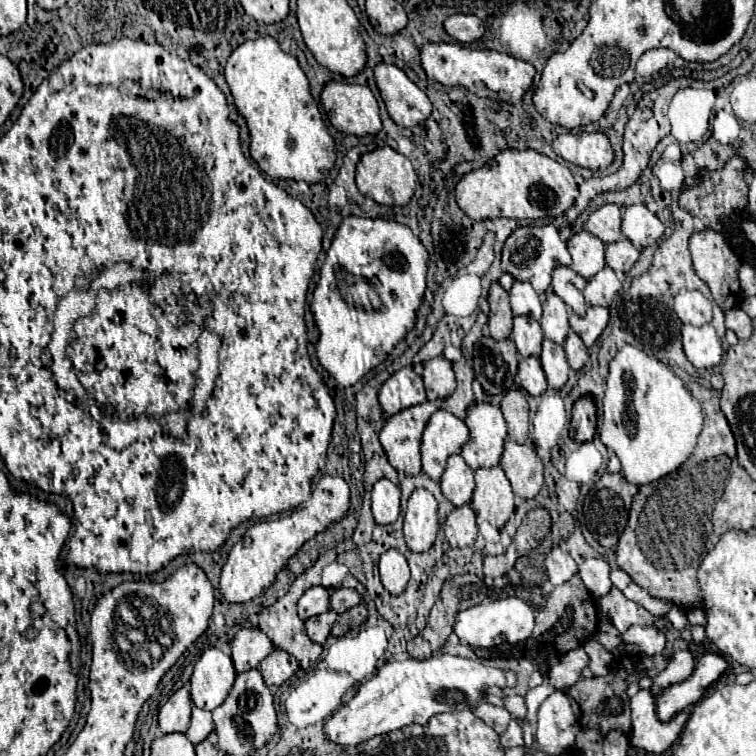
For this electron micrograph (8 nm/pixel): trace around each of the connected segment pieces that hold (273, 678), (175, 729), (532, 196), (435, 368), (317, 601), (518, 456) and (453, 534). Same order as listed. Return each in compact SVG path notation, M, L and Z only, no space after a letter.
M274 649L274 651L258 665L258 671L262 673L264 683L266 683L268 687L272 687L272 685L278 687L278 685L286 683L296 669L298 669L296 659L294 659L290 653L280 651L280 649Z
M188 687L178 689L166 705L158 713L158 727L162 733L186 733L190 725L190 711L192 711L192 701Z
M504 149L482 169L466 173L456 185L458 207L474 221L512 217L512 219L544 219L558 217L574 205L578 185L570 169L534 149Z
M436 357L424 363L424 385L430 401L446 399L456 389L456 377L452 371L452 363L444 357Z
M310 587L298 601L298 615L302 621L326 613L328 611L328 603L330 603L330 595L324 587Z
M508 439L500 467L520 499L534 499L540 493L544 485L544 465L532 443L518 445Z
M470 505L456 507L444 525L446 539L452 547L470 547L476 541L478 527L476 527L476 515Z

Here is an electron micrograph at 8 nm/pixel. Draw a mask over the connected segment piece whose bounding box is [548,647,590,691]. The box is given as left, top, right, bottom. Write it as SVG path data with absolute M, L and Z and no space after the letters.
M578 647L566 655L560 657L558 665L554 665L548 673L548 681L554 685L557 690L567 690L582 677L582 669L588 667L588 653Z

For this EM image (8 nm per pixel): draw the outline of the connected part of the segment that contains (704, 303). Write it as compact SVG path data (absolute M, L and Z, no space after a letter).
M682 289L674 297L674 311L682 323L690 323L696 327L712 321L712 303L700 291Z

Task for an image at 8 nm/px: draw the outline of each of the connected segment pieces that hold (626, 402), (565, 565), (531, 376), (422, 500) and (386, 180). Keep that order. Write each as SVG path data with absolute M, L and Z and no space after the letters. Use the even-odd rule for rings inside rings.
M624 345L610 361L600 439L620 457L626 481L648 485L676 471L696 447L696 439L702 431L702 417L698 401L694 401L684 383L662 361L632 345ZM628 407L636 413L636 425L632 425L632 429L622 421Z
M554 547L546 557L546 571L552 585L562 585L578 573L578 565L570 557L570 553L562 551L560 547Z
M528 357L520 361L518 367L518 377L520 377L520 385L530 393L530 395L542 395L548 385L546 385L546 375L542 371L540 359L538 357Z
M416 489L404 515L404 541L410 551L428 551L438 535L438 503L426 489Z
M382 147L382 149L376 149L372 153L362 155L362 159L356 167L356 185L358 185L362 195L370 197L378 205L402 207L412 199L414 189L418 185L418 177L416 177L416 171L414 171L408 157L394 151L392 147Z

